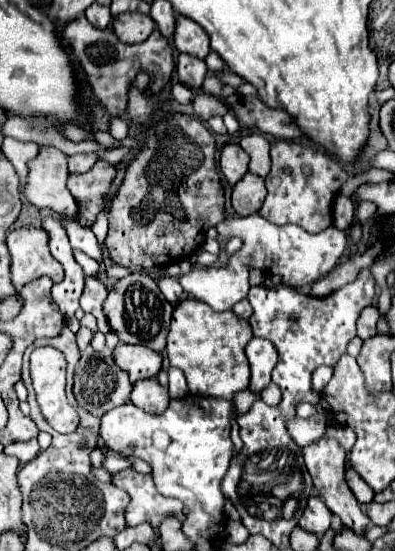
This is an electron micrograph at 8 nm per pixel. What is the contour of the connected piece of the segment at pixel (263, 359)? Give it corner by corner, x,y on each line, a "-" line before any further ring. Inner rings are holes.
254,337
246,345
246,357
250,361
252,377
250,377
250,391
260,393
264,387
270,385
270,371
276,367
278,353
270,341
262,341

